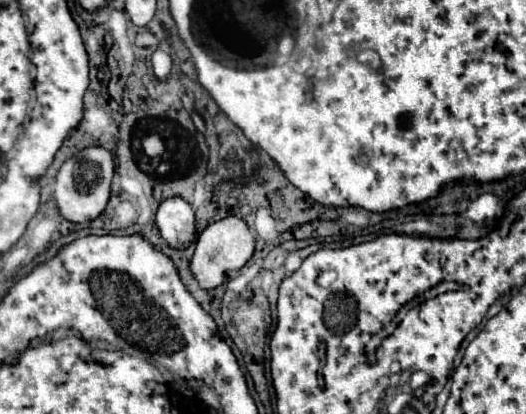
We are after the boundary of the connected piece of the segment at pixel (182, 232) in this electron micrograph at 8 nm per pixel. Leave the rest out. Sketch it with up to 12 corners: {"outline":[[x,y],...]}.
{"outline":[[180,196],[156,212],[162,238],[186,248],[194,236],[194,208]]}

